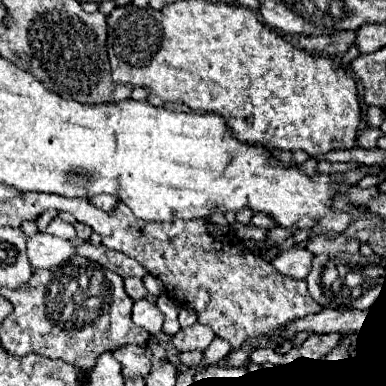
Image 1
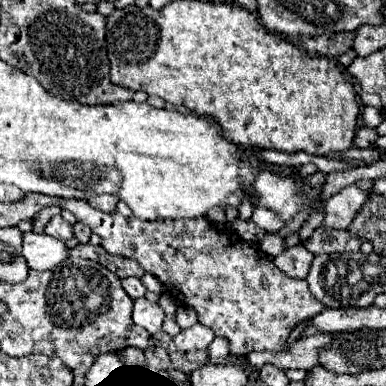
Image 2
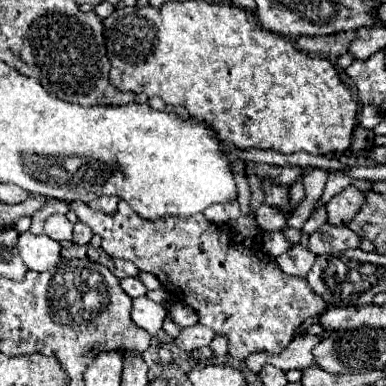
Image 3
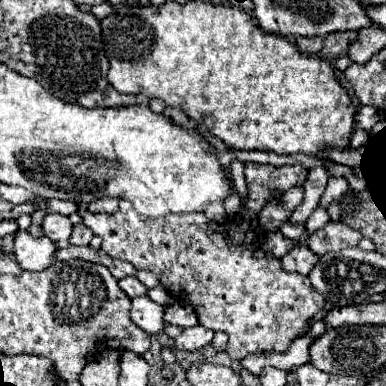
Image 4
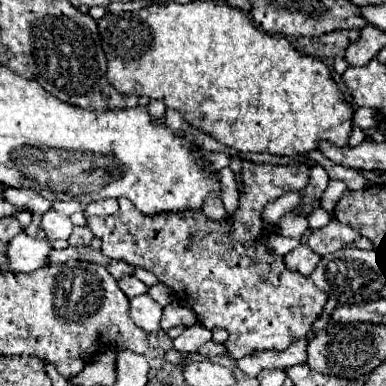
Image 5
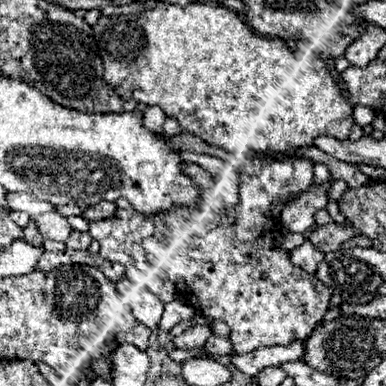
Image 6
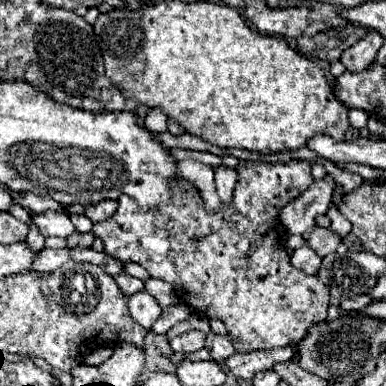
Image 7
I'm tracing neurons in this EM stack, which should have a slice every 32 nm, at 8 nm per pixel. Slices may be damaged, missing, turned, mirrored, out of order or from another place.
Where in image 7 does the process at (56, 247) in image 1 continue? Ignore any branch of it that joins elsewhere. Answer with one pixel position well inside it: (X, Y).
(5, 260)

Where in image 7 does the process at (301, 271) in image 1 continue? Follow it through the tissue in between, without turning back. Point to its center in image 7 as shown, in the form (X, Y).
(305, 259)

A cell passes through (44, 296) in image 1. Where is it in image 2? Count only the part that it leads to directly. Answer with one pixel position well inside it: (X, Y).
(78, 310)

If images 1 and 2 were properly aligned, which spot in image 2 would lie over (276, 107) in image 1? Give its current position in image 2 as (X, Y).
(276, 107)

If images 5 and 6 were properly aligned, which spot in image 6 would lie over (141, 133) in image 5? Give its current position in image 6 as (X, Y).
(139, 136)

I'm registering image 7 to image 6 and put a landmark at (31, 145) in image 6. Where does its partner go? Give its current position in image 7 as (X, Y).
(33, 142)

